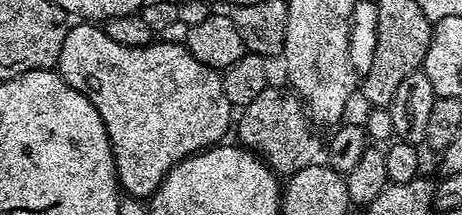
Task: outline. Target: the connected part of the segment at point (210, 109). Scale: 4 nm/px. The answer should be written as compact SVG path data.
M77 23L67 31L63 51L59 51L55 66L59 76L72 89L83 94L95 111L99 111L99 119L103 119L113 148L120 188L130 197L152 198L165 181L165 176L180 161L186 161L204 149L212 149L231 129L231 106L227 95L223 95L221 73L199 63L199 59L191 56L184 44L172 45L165 40L169 39L143 47L122 47L105 34L100 24Z

